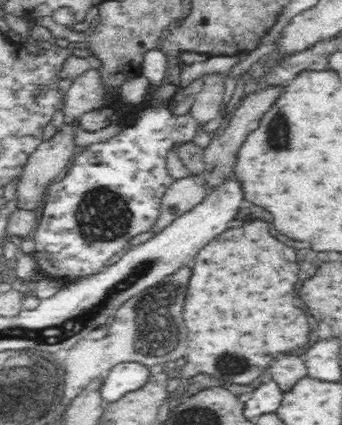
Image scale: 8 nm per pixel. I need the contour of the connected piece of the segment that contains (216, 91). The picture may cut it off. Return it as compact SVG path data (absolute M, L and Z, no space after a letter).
M208 73L206 86L194 95L194 102L190 106L189 113L199 125L212 122L220 113L224 98L223 74Z

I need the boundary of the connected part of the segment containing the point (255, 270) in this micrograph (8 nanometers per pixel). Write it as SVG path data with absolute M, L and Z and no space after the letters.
M258 220L236 230L226 230L200 250L188 288L184 320L190 330L190 348L182 378L188 380L198 374L210 374L218 380L248 386L268 370L272 360L288 356L308 344L310 326L302 304L298 304L298 264L286 260L286 244L270 234L268 222Z

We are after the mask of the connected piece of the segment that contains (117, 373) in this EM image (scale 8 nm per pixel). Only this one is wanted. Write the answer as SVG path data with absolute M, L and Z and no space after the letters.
M122 362L116 364L105 377L102 396L107 404L116 402L125 394L144 388L150 380L150 367L139 362Z

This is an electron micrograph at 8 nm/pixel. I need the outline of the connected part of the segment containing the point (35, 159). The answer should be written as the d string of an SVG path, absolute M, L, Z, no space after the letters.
M76 117L75 119L66 120L65 124L58 126L54 130L54 134L50 138L42 139L41 143L28 155L19 177L18 188L16 188L15 196L18 196L17 206L36 211L39 210L46 186L62 174L76 154L76 140L78 140L80 132L80 118Z

